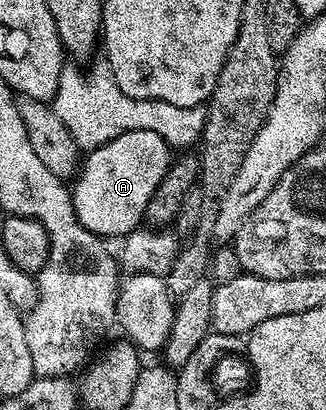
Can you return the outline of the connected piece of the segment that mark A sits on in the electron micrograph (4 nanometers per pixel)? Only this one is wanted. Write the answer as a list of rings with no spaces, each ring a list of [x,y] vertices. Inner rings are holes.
[[[125,131],[125,135],[117,135],[117,139],[90,150],[82,158],[77,176],[70,186],[71,202],[75,208],[77,219],[98,237],[104,239],[126,237],[134,229],[140,228],[141,222],[144,220],[145,207],[149,203],[157,183],[161,183],[172,160],[172,146],[167,145],[165,139],[161,139],[161,135],[157,135],[157,131]]]

